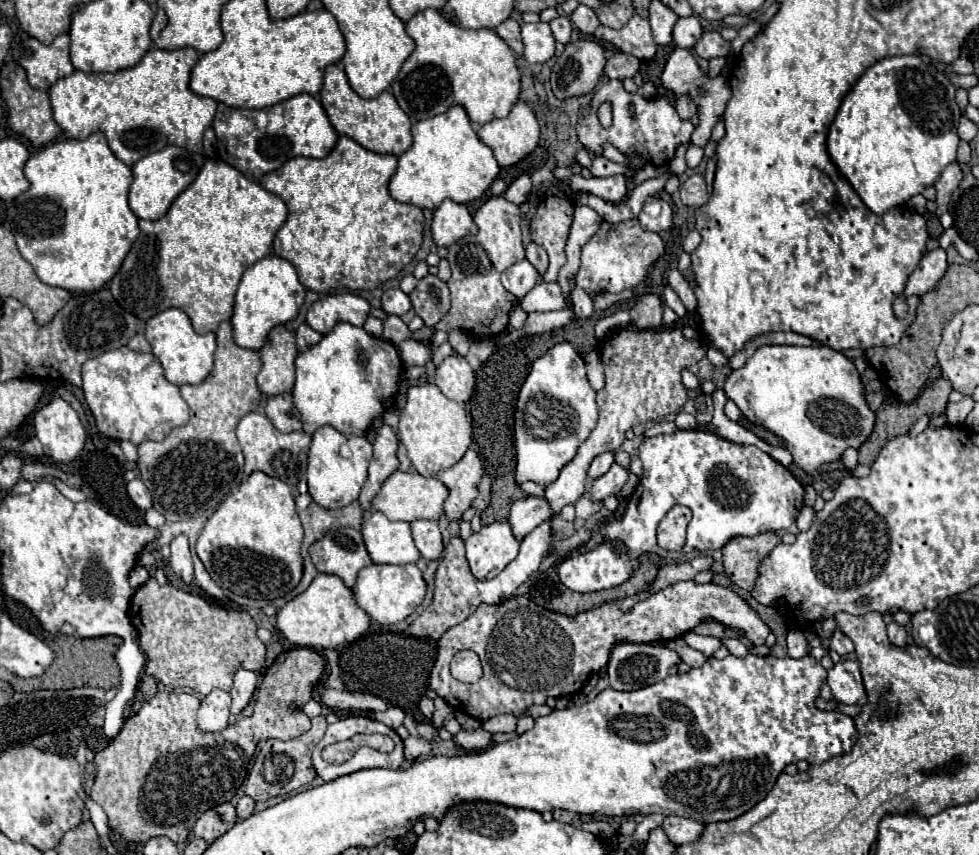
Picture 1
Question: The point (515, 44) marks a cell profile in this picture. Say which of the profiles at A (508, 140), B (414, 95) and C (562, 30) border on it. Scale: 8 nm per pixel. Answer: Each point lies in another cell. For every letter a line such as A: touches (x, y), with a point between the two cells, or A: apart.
A: apart
B: touches (506, 43)
C: apart

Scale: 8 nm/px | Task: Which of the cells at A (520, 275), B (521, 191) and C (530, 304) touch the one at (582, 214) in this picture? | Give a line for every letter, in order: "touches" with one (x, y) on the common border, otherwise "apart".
A: apart
B: apart
C: touches (561, 289)

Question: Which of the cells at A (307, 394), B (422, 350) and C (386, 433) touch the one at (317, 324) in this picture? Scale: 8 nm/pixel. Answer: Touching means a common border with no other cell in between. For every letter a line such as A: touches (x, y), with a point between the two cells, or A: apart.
A: touches (345, 322)
B: apart
C: apart

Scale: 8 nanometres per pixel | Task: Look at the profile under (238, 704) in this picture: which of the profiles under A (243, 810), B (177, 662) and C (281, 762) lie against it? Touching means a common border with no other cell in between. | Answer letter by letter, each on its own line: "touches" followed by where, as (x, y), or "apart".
A: apart
B: touches (236, 672)
C: apart

